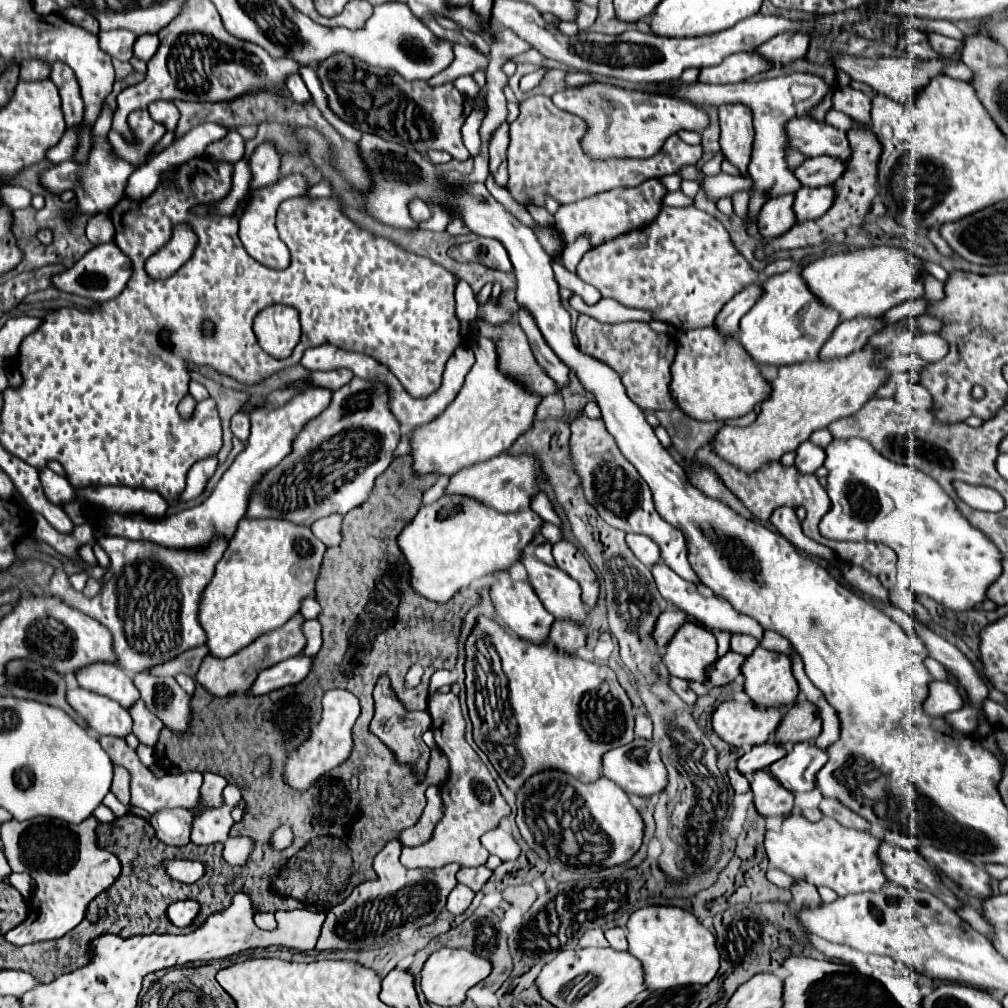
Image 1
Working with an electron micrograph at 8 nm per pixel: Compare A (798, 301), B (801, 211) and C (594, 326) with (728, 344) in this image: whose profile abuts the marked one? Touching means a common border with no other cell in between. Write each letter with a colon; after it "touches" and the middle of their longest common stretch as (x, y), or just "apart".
A: touches (747, 352)
B: apart
C: touches (670, 374)

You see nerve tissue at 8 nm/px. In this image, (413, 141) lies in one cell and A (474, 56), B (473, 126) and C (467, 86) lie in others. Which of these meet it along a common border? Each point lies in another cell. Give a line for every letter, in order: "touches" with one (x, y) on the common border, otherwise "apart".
A: touches (439, 84)
B: touches (461, 132)
C: touches (460, 92)

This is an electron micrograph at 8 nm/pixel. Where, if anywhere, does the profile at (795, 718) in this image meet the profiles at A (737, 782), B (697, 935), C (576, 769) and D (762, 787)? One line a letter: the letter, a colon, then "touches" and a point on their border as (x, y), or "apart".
A: apart
B: apart
C: apart
D: apart

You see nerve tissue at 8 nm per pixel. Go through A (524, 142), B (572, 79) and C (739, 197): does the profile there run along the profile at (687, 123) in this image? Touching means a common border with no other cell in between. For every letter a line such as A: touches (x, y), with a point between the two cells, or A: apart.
A: touches (585, 133)
B: touches (581, 84)
C: apart

